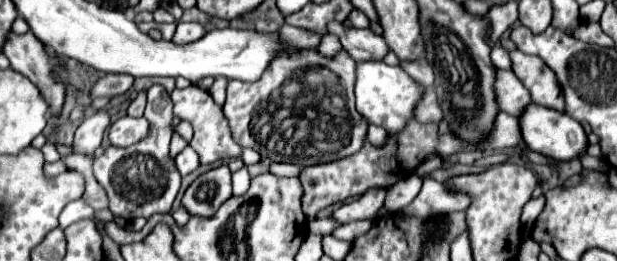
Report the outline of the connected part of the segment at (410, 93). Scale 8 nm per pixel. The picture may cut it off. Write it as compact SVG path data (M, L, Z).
M384 61L358 63L356 73L356 109L370 123L384 127L388 133L400 133L410 119L414 119L416 105L424 97L426 87L414 81L402 67L386 65Z

